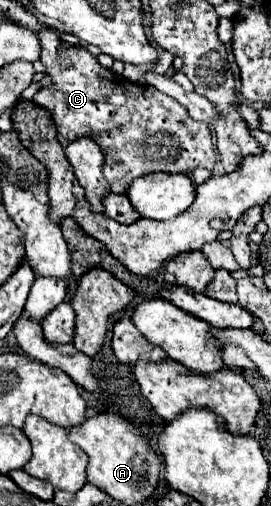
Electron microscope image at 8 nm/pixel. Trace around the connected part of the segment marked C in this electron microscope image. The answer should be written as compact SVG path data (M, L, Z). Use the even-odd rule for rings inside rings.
M49 28L49 32L43 32L43 36L41 36L41 40L43 40L43 52L41 52L41 62L43 62L43 64L45 64L45 66L47 66L47 74L49 74L49 76L51 76L51 78L53 78L53 84L51 84L51 86L47 86L47 88L41 88L41 90L39 90L39 92L37 92L37 94L35 94L35 96L33 96L33 100L31 100L31 102L33 102L33 104L37 104L37 106L41 106L41 108L45 108L45 110L47 110L47 112L49 112L49 114L51 114L51 120L53 120L53 122L55 122L55 126L57 126L57 132L59 132L59 134L61 134L61 136L65 136L65 138L67 138L67 140L73 140L73 138L81 138L81 136L89 136L89 138L93 138L93 140L95 140L95 142L97 142L97 144L99 144L99 146L101 146L101 148L103 148L103 152L105 152L105 164L103 164L103 174L105 174L105 178L107 178L107 182L109 182L109 186L111 186L111 192L115 192L115 194L125 194L125 192L127 192L127 190L129 190L129 186L131 186L131 182L133 182L133 180L135 180L135 178L139 178L139 176L145 176L145 174L151 174L151 172L159 172L159 170L161 170L161 172L179 172L179 174L191 174L191 172L193 172L193 170L195 170L195 168L207 168L207 170L213 170L213 164L215 164L215 150L213 150L213 136L211 136L211 130L209 130L209 128L207 128L207 126L205 126L205 124L203 124L203 122L195 122L195 120L193 120L193 118L191 118L191 116L189 116L189 114L187 114L187 110L185 110L185 108L183 108L183 106L181 106L181 104L179 104L179 102L177 102L177 100L173 100L173 98L171 98L171 96L167 96L167 94L163 94L163 92L159 92L159 90L157 90L157 88L155 88L155 86L151 86L151 84L145 84L145 86L141 86L141 84L133 84L133 82L131 82L131 90L123 90L123 96L121 96L121 98L123 98L123 100L121 100L121 98L119 98L119 96L117 96L117 98L115 98L115 96L109 96L109 90L113 90L113 88L115 88L115 86L123 86L123 84L125 84L125 86L129 86L129 84L127 84L127 82L125 82L125 80L119 80L119 78L117 78L117 76L115 76L115 74L113 74L113 72L111 72L111 70L107 70L107 68L103 68L103 66L101 66L101 64L99 64L99 62L97 62L97 58L95 58L95 56L91 56L91 54L89 54L89 52L87 52L87 50L85 50L85 48L83 48L83 46L71 46L71 48L63 48L63 46L61 46L61 40L59 40L59 36L57 36L57 32L55 32L55 30L51 30L51 28ZM155 134L163 134L163 136L169 136L169 138L171 138L171 140L177 140L177 156L175 156L175 158L159 158L159 160L155 160L155 158L147 158L147 156L151 156L151 146L155 146L155 144L149 144L149 142L147 142L147 140L145 140L145 138L147 138L147 136L155 136Z

